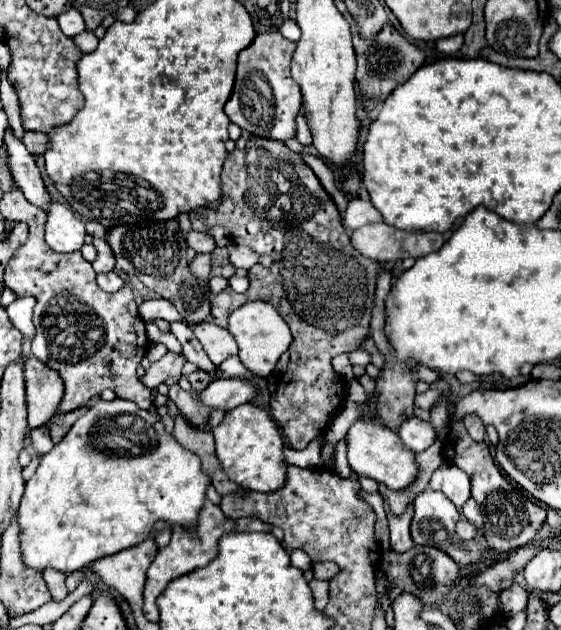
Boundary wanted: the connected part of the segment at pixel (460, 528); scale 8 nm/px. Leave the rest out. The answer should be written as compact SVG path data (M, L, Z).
M460 520L456 524L456 534L462 538L462 540L472 540L476 536L476 526L470 524L468 520Z

